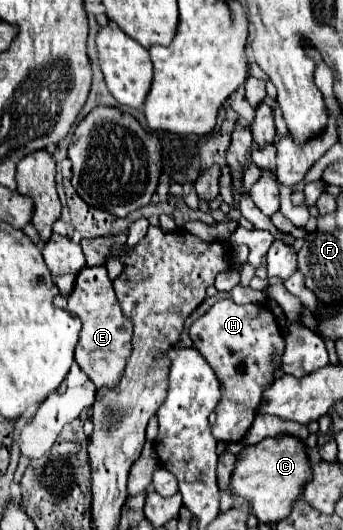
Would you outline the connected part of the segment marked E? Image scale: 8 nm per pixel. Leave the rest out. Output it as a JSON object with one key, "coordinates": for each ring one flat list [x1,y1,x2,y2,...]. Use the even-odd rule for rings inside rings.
{"coordinates":[[84,267,76,279,74,291,68,297,58,295,54,303,76,313,82,321,82,331,76,345,76,363,80,369,94,381,98,389,118,385,120,373,124,373,124,365,132,351,132,321,128,321,120,309,106,267]]}

